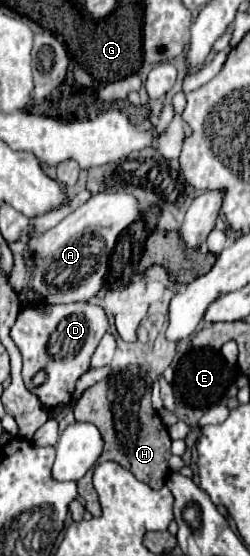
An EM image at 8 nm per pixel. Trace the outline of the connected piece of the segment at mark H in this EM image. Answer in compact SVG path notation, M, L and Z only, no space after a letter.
M113 369L109 377L83 391L75 403L75 419L95 421L103 433L105 449L97 463L117 461L127 467L139 481L151 485L151 489L161 489L165 485L169 473L171 439L159 415L151 407L151 379L145 373L133 375L127 369Z

